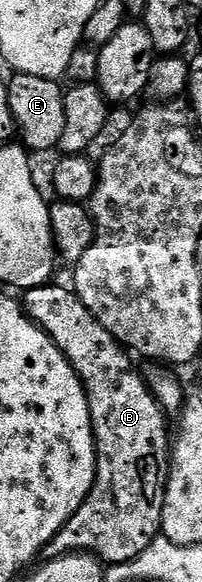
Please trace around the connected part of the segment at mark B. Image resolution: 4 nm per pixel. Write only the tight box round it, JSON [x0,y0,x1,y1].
[22,286,170,563]

